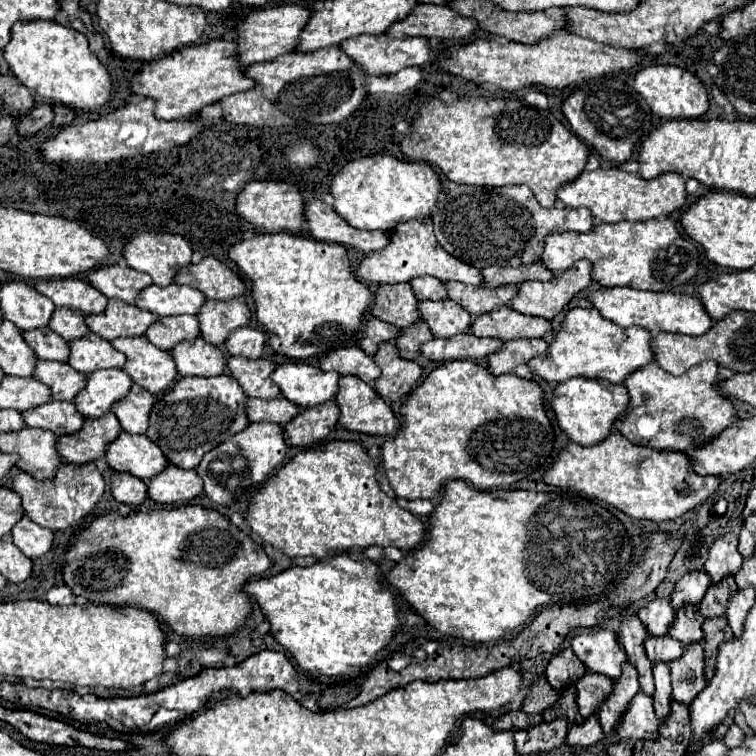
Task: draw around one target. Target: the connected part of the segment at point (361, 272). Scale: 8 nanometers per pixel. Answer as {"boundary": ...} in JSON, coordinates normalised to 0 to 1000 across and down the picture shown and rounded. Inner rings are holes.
{"boundary":[[[538,292],[525,298],[517,308],[517,321],[515,327],[496,332],[491,337],[485,337],[475,356],[472,364],[480,372],[493,372],[493,374],[536,374],[544,372],[546,366],[557,366],[557,364],[570,364],[578,366],[583,372],[610,372],[618,377],[642,377],[642,372],[636,369],[636,358],[620,348],[607,345],[604,340],[594,337],[575,316],[573,311],[573,298],[567,292]]]}

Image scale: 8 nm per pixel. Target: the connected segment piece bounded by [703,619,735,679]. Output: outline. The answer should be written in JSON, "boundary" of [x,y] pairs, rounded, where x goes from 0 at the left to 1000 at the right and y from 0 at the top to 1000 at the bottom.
{"boundary":[[[935,819],[930,824],[930,835],[933,835],[933,845],[930,845],[930,856],[933,856],[933,896],[940,898],[946,893],[946,872],[948,872],[948,856],[970,843],[970,835],[964,835],[962,819]]]}

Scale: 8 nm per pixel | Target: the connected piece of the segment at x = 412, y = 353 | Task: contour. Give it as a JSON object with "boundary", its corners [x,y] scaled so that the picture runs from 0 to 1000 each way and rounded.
{"boundary":[[[552,425],[541,435],[533,435],[533,443],[525,448],[525,459],[533,475],[552,475],[557,470],[557,456],[573,448],[567,430],[562,425]]]}

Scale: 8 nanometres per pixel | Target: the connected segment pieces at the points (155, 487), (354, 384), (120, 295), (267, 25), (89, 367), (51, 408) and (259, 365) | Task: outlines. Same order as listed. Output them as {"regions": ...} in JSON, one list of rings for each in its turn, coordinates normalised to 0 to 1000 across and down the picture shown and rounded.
{"regions":[[[[234,615],[194,636],[197,657],[210,668],[245,668],[269,652],[269,634],[261,623],[245,623]]],[[[451,499],[446,533],[451,541],[448,560],[456,567],[485,575],[520,575],[528,567],[528,554],[517,536],[480,501]]],[[[136,351],[120,358],[115,364],[115,372],[144,396],[160,396],[173,403],[179,403],[181,390],[192,380],[202,377],[202,369],[197,369],[197,364],[160,351]]],[[[372,7],[372,9],[345,12],[345,15],[327,20],[316,33],[316,49],[313,49],[316,81],[324,89],[329,89],[335,83],[361,81],[369,73],[390,67],[398,41],[409,30],[409,20],[411,20],[411,12],[406,12],[401,7]]],[[[118,440],[112,448],[94,451],[91,459],[94,459],[91,483],[115,496],[128,488],[147,488],[165,483],[165,470],[160,470],[160,464],[155,464],[144,451],[123,440]]],[[[67,530],[49,541],[33,544],[30,557],[38,565],[65,567],[73,575],[94,575],[107,570],[107,560],[112,560],[112,552],[99,541],[99,533]]],[[[303,472],[300,485],[321,512],[327,525],[364,528],[372,522],[372,517],[366,517],[366,509],[358,504],[358,493],[366,488],[364,478],[356,478],[356,475],[335,478],[324,472]]]]}

